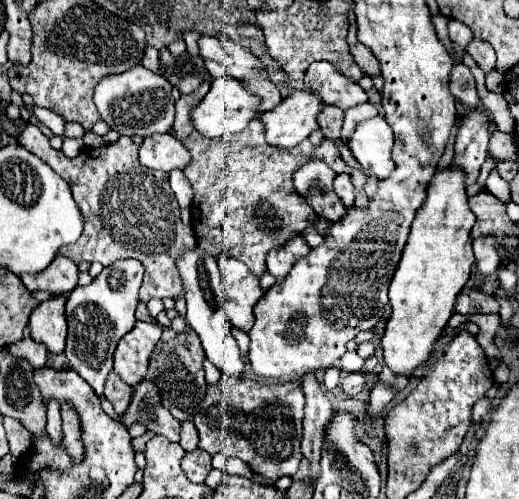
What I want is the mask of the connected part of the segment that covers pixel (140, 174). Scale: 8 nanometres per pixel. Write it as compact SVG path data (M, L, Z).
M31 123L23 127L17 141L47 161L57 175L71 185L73 199L81 207L85 221L83 235L75 243L63 245L61 255L75 263L99 261L103 267L125 257L139 259L145 267L141 303L147 303L153 297L177 299L183 293L181 279L175 269L175 257L195 245L195 233L189 225L181 223L179 205L169 187L169 175L143 167L139 163L137 145L129 137L119 137L119 141L97 149L85 147L73 159L55 151L39 127Z

